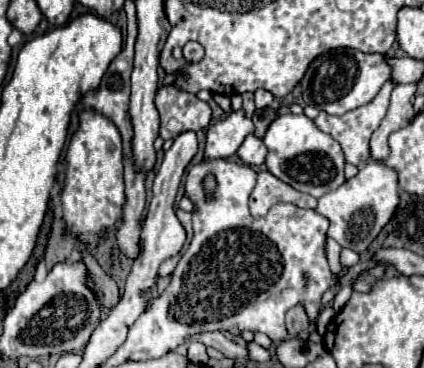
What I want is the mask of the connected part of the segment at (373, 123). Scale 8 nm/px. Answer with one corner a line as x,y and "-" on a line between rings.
387,81
387,83
381,87
381,91
379,91
367,105
363,105
363,107
359,107
359,109
355,109
355,111
347,111
345,115
331,117
331,115
327,115
327,113
323,113
323,111
317,115
315,125
317,125
321,131
329,133
333,139
339,141
339,145
343,147
343,153
345,153
345,161
347,161
347,163
359,167
359,165
365,165
365,163
371,159
369,139
371,139
373,131
379,127
379,123
381,123
381,119
385,117
385,113
387,113
389,95
391,95
391,89
393,89
393,87
395,87
395,85
393,85
391,81

